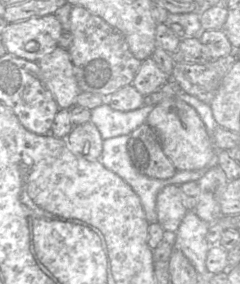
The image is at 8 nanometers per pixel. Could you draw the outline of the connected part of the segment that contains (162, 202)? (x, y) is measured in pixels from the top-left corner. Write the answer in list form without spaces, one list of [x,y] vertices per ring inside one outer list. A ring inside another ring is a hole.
[[[168,185],[157,196],[157,222],[166,233],[176,233],[187,213],[179,185]]]

